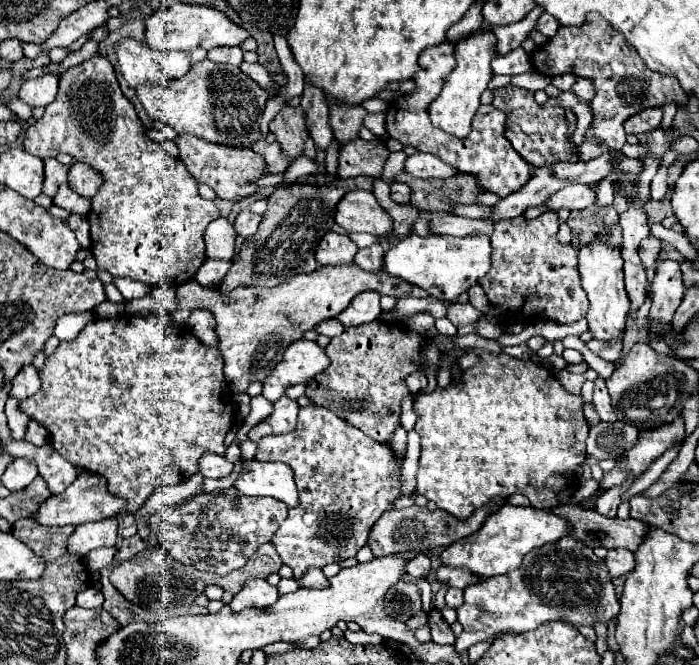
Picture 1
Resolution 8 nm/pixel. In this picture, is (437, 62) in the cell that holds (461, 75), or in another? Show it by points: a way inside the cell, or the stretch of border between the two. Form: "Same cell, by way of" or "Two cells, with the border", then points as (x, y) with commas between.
Two cells, with the border (455, 44), (454, 56), (456, 65), (451, 74), (445, 79), (445, 84), (437, 100), (429, 105), (431, 121)

